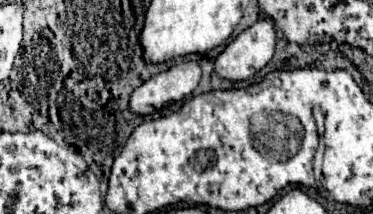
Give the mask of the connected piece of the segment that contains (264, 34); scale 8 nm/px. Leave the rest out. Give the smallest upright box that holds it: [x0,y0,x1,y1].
[216,18,276,80]

